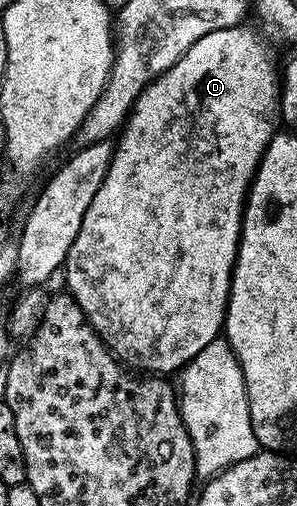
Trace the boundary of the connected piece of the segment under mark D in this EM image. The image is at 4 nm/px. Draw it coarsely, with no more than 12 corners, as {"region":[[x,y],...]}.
{"region":[[248,24],[143,89],[65,263],[135,372],[220,337],[281,126]]}

